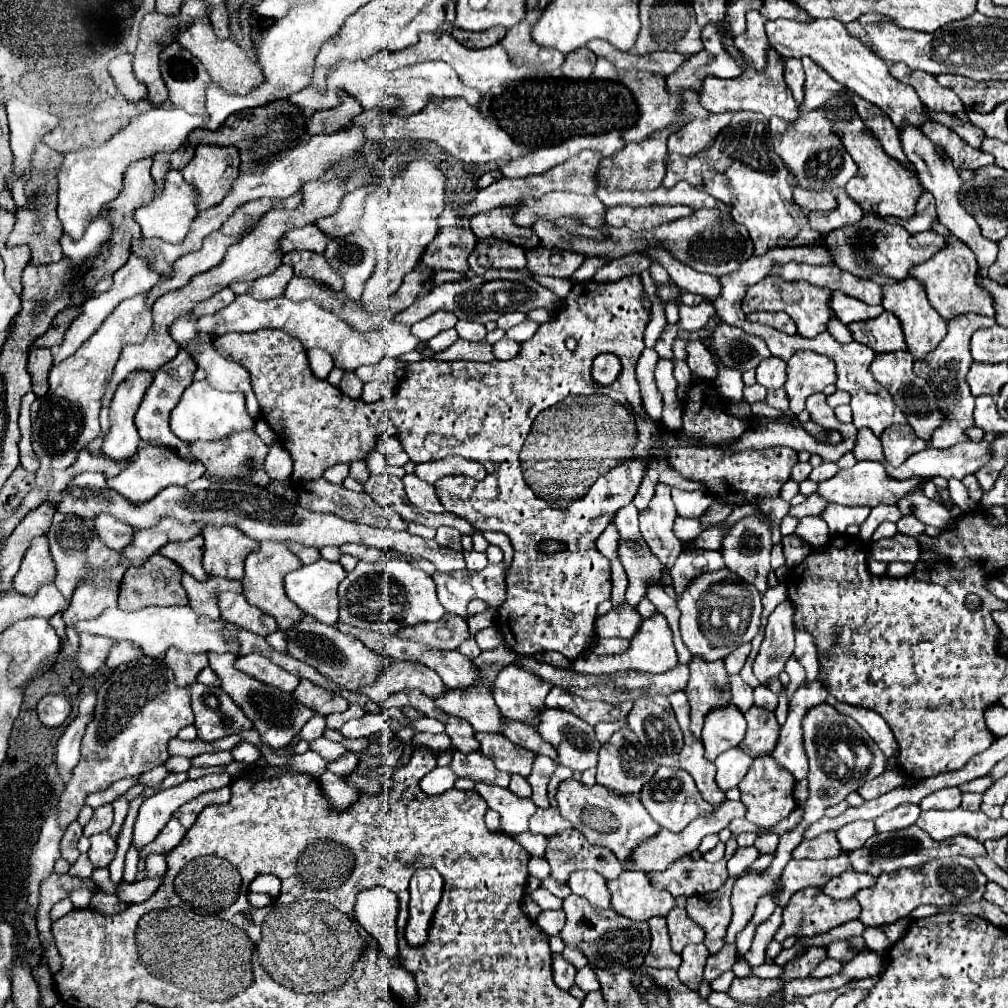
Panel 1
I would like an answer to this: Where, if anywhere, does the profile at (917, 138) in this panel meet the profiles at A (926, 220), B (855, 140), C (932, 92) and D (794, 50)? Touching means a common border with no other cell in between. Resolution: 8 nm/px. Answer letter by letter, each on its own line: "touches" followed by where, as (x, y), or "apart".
A: touches (934, 201)
B: touches (918, 178)
C: apart
D: touches (910, 123)

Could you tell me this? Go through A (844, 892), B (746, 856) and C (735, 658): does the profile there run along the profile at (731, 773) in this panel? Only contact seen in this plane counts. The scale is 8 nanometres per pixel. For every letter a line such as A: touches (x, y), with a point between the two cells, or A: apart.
A: apart
B: apart
C: apart

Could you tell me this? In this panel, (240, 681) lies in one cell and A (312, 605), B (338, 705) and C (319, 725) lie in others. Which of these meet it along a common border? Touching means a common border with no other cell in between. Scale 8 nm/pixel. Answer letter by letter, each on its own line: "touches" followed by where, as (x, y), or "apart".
A: apart
B: touches (303, 703)
C: touches (303, 725)

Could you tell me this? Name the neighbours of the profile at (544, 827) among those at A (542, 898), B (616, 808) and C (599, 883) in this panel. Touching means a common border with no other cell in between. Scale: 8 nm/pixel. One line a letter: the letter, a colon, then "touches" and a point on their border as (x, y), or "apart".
A: apart
B: touches (563, 817)
C: apart

